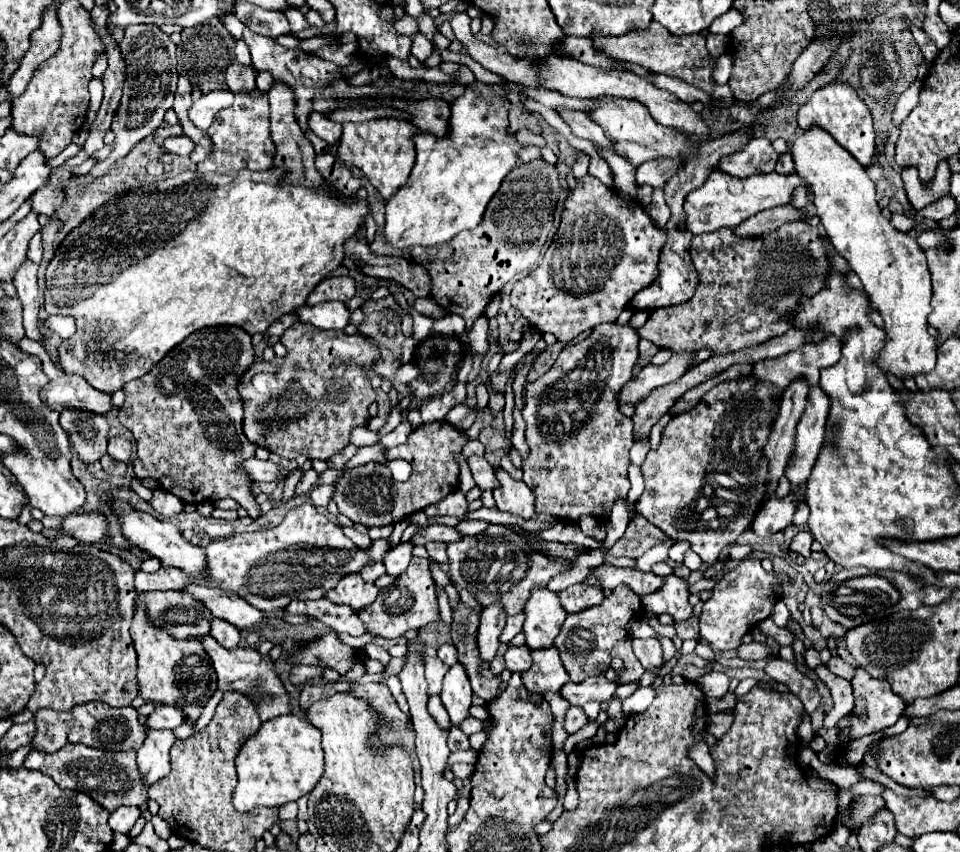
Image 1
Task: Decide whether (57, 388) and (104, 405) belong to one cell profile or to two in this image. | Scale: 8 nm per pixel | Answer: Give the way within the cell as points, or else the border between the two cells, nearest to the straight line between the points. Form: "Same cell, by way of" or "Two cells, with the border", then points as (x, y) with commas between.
Same cell, by way of (80, 404)

